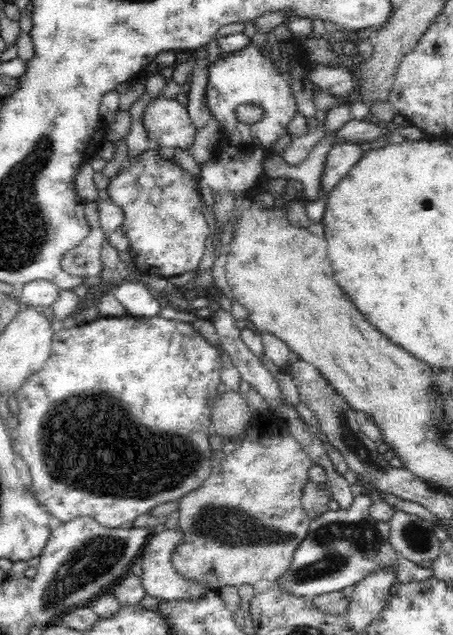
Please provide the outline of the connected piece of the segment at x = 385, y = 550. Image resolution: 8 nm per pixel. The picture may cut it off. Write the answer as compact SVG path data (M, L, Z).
M361 494L355 497L351 508L327 511L312 519L307 538L296 547L295 553L291 557L291 563L288 564L289 568L277 579L279 582L277 586L287 590L288 595L312 600L319 595L333 593L345 589L349 585L355 585L364 576L371 575L373 571L379 571L379 567L398 567L400 557L390 542L390 526L387 522L377 521L369 515L369 507L372 503L365 505L367 501L361 499L361 505L357 505L359 497L368 496Z

